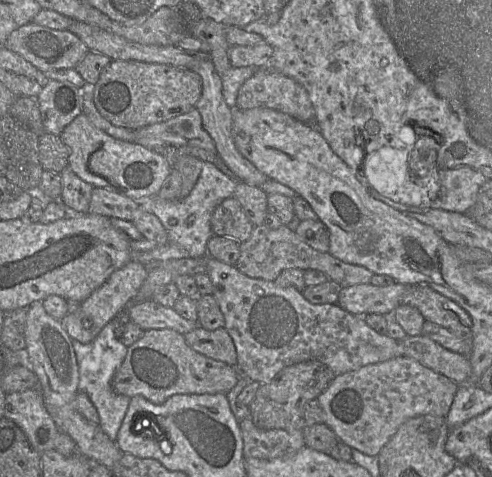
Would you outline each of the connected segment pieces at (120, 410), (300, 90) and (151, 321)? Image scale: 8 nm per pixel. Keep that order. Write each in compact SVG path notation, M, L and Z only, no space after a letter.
M111 322L106 323L91 342L84 344L72 340L72 345L79 368L78 391L88 395L98 412L101 429L112 441L116 441L131 398L114 392L111 381L125 359L127 347L115 336Z
M258 68L243 83L238 91L236 108L242 110L267 108L287 114L302 123L315 123L315 110L305 88L292 78L268 68Z
M152 299L133 301L127 308L130 320L144 331L172 329L184 335L198 326L198 322L187 320L172 307L165 307Z

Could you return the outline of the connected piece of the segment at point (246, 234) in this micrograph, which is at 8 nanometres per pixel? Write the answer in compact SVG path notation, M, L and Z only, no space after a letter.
M234 197L224 199L210 219L213 235L231 237L239 242L249 239L255 227Z

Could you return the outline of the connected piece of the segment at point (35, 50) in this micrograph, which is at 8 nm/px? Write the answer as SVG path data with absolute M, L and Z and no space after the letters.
M33 22L14 30L8 36L4 46L21 55L41 72L75 68L89 51L85 43L69 30L55 30Z

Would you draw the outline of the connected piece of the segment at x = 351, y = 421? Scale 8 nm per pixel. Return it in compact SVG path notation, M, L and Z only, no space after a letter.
M399 356L335 376L317 399L324 411L324 423L340 441L363 454L377 456L408 419L421 415L446 417L458 387L417 360Z

